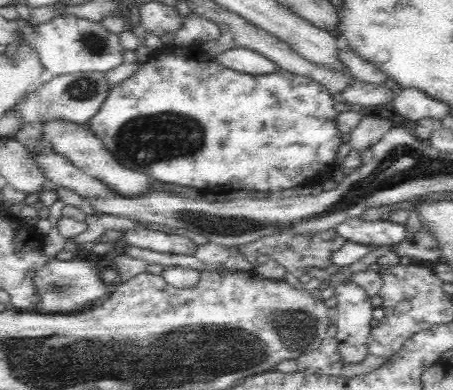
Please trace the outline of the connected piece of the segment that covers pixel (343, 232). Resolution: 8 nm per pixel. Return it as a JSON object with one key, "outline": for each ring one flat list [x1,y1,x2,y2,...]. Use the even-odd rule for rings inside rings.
{"outline":[[361,218,346,219,335,230,346,241,371,247,394,246,410,235,406,224,382,219,374,222]]}

